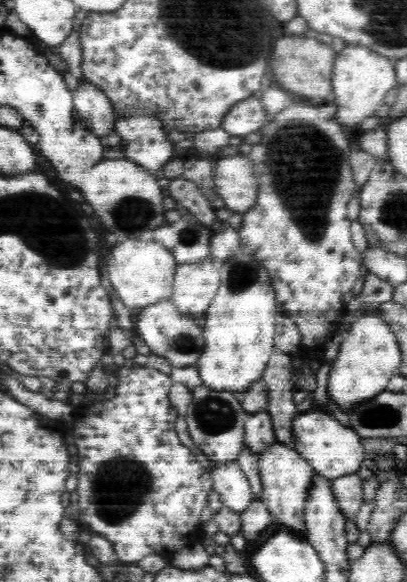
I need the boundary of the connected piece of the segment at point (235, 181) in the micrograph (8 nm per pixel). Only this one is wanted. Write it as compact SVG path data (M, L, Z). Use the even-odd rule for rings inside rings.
M245 154L217 161L214 188L227 209L242 215L253 210L261 190L252 170L252 161Z

